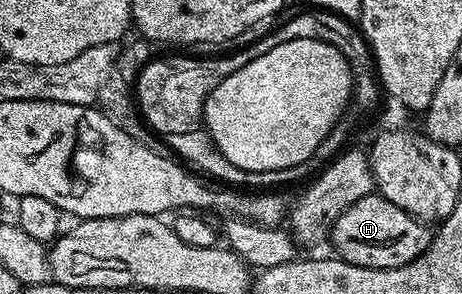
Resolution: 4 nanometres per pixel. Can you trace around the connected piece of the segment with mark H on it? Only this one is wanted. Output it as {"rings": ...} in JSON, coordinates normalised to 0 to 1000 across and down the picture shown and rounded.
{"rings":[[[807,653],[788,677],[771,677],[771,690],[762,690],[762,704],[753,704],[736,731],[736,745],[727,745],[727,759],[714,779],[712,816],[723,820],[721,857],[753,895],[807,915],[846,915],[848,908],[874,908],[874,895],[898,888],[931,833],[933,803],[935,779],[929,762],[905,752],[892,731],[883,731],[883,718],[857,704],[857,690]]]}

